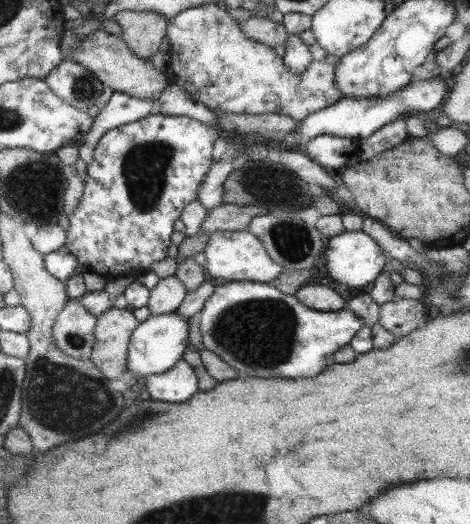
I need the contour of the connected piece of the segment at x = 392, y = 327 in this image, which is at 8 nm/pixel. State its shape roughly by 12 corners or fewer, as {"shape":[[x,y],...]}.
{"shape":[[396,295],[380,304],[378,323],[397,339],[423,326],[421,300]]}

